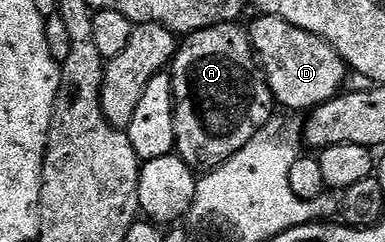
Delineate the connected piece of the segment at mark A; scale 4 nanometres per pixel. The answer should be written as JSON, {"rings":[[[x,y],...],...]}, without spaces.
{"rings":[[[234,22],[190,32],[178,47],[177,55],[173,57],[171,75],[175,152],[189,168],[197,170],[201,167],[202,173],[211,172],[219,165],[226,164],[272,121],[269,119],[273,116],[275,101],[265,81],[265,75],[261,73],[261,65],[257,63],[257,55],[253,52],[248,31],[244,27],[240,28],[241,26]]]}

